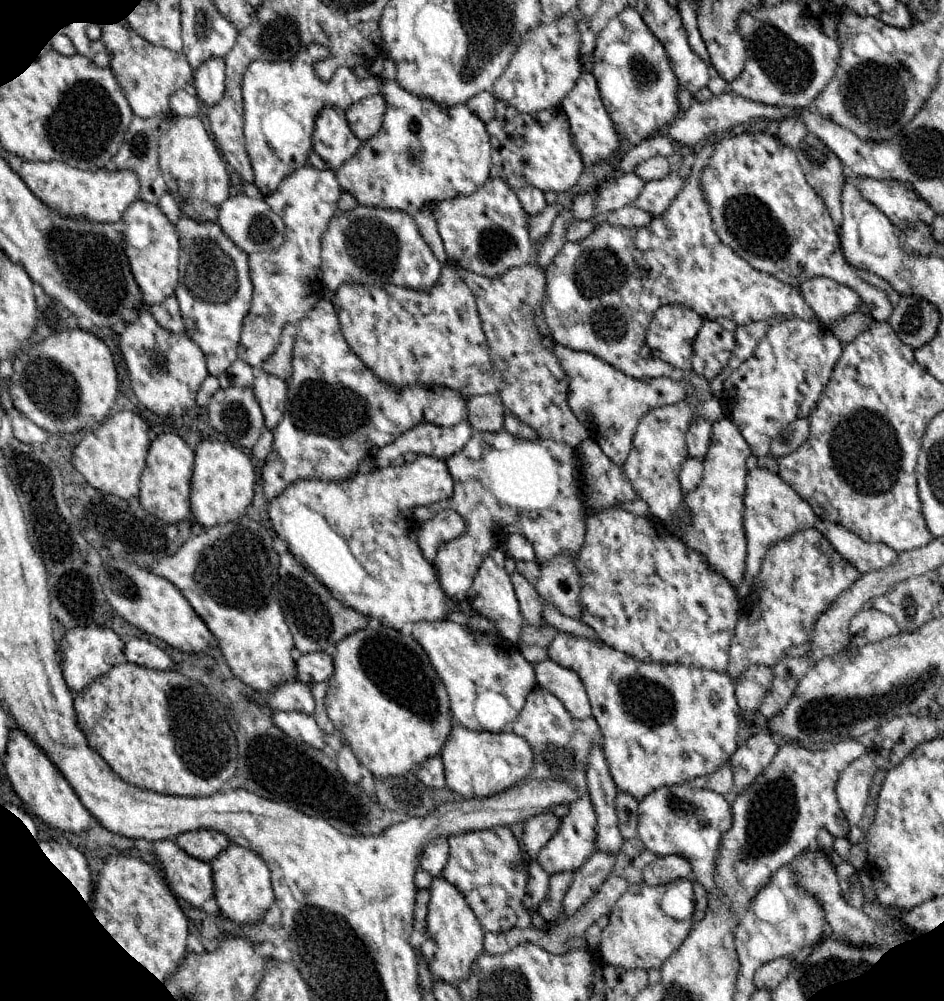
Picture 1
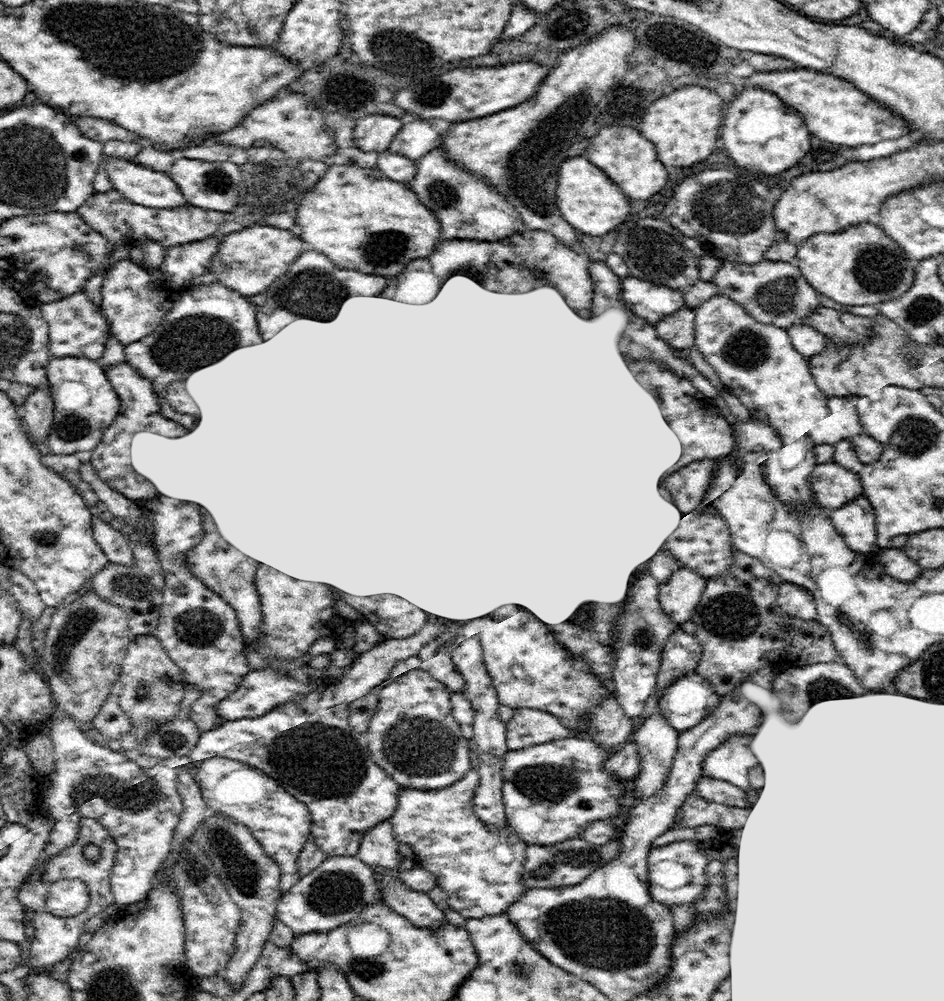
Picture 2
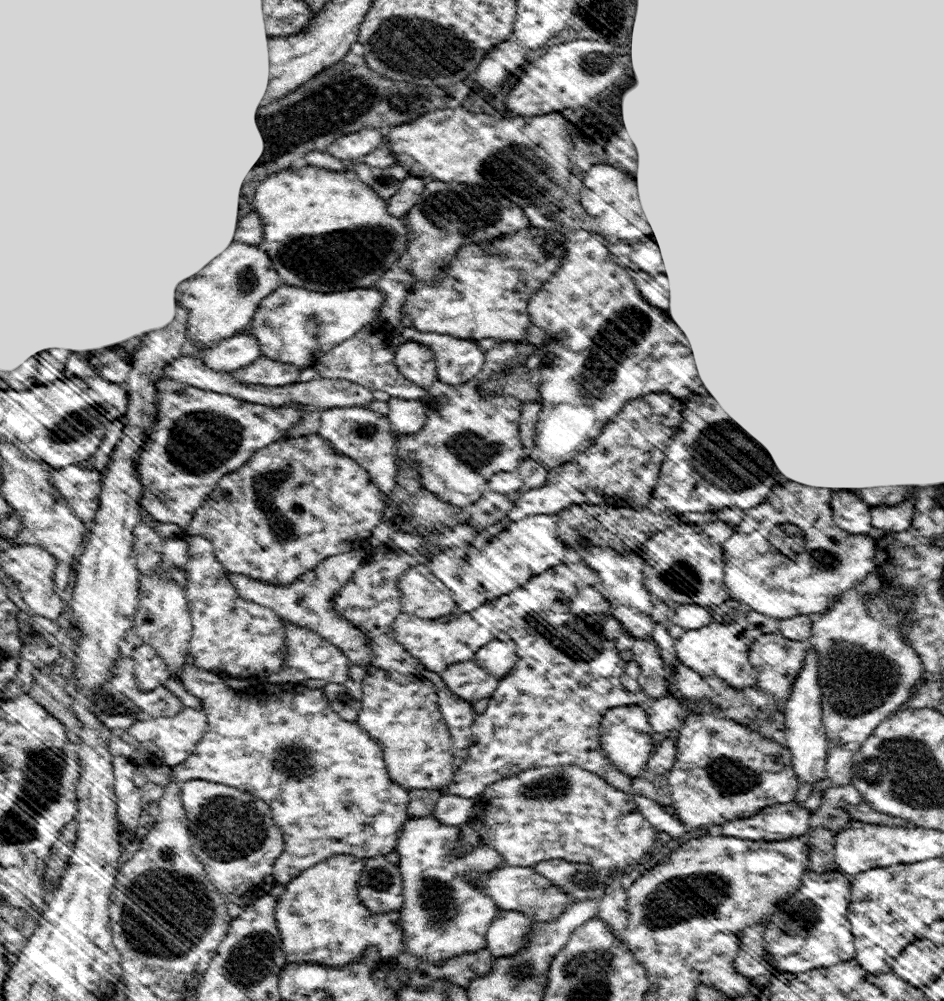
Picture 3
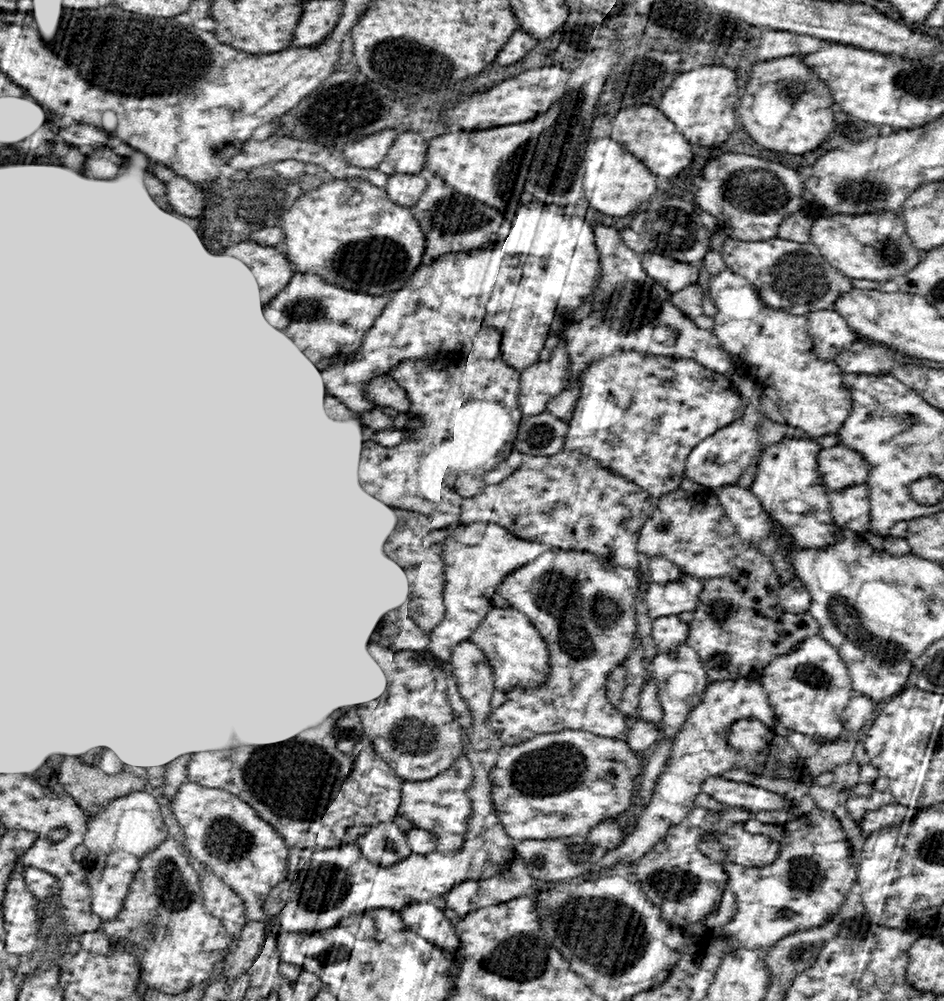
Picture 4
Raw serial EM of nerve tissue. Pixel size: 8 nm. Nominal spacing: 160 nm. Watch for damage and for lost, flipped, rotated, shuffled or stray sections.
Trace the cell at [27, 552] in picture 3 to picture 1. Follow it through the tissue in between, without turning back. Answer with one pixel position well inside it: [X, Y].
[851, 791]

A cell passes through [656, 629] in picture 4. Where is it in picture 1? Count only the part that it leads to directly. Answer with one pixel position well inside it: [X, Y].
[556, 237]

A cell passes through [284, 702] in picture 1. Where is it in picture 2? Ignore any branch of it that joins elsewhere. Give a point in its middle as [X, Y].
[417, 138]

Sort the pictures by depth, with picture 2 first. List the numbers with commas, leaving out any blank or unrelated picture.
2, 4, 1, 3

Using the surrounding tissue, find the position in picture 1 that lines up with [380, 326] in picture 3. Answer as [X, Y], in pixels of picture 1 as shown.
[453, 615]

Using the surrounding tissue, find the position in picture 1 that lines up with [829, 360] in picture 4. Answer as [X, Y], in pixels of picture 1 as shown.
[260, 214]

